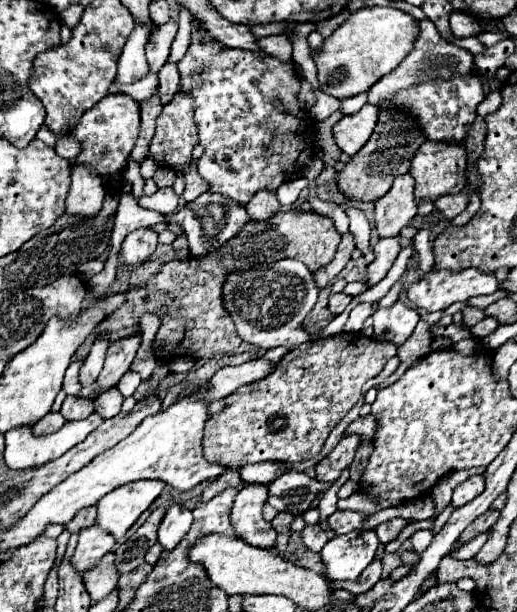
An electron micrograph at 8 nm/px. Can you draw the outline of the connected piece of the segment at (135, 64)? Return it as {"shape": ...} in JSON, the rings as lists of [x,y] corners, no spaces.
{"shape":[[[135,22],[135,28],[133,28],[131,36],[127,38],[123,54],[117,62],[119,64],[119,72],[117,72],[119,84],[130,84],[147,76],[145,46],[147,46],[149,38],[151,38],[151,30],[145,24]]]}

